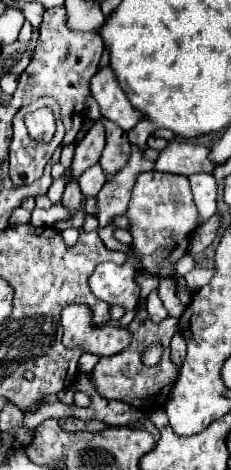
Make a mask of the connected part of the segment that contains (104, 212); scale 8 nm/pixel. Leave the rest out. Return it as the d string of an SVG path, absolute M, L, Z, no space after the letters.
M132 145L132 155L128 165L118 171L112 179L106 181L106 185L102 187L102 191L96 197L96 219L100 227L106 227L114 221L114 217L124 215L128 209L128 199L130 199L130 191L132 191L132 183L136 181L136 175L140 175L140 171L152 171L152 161L146 161L142 157L142 151Z

